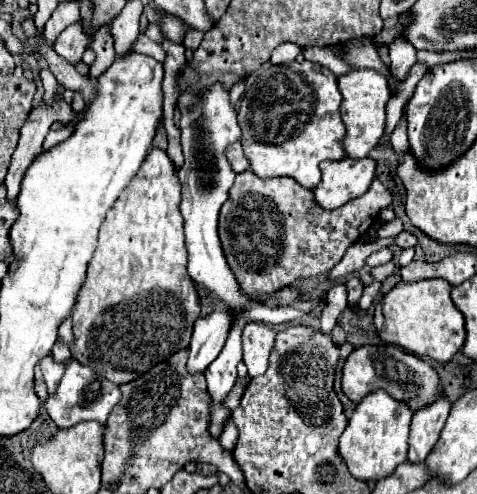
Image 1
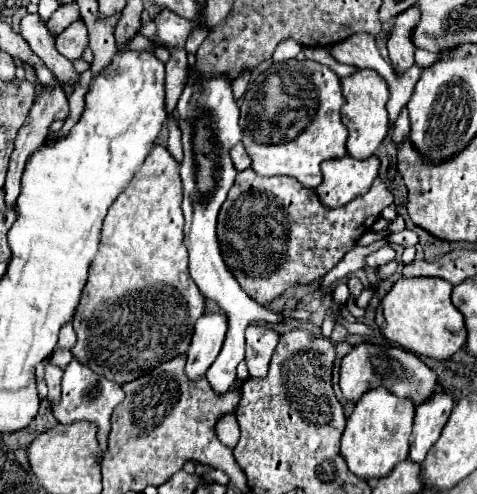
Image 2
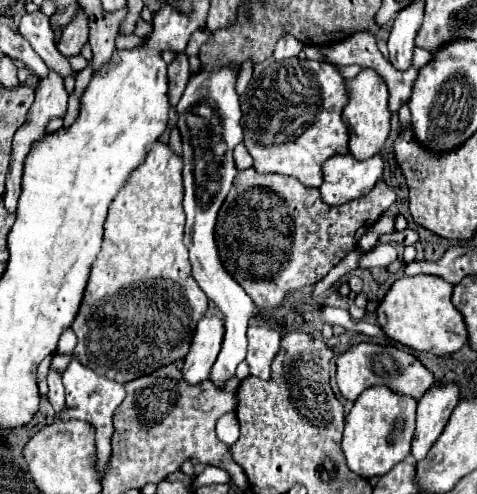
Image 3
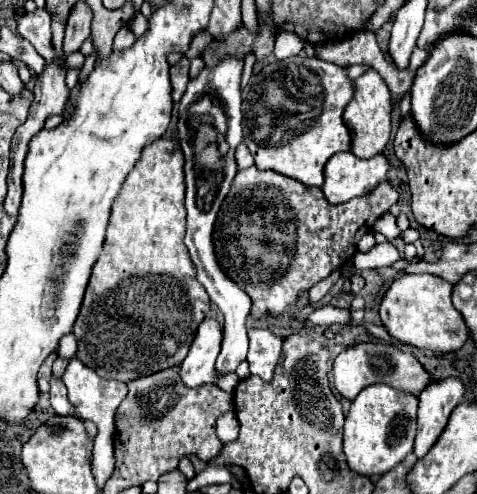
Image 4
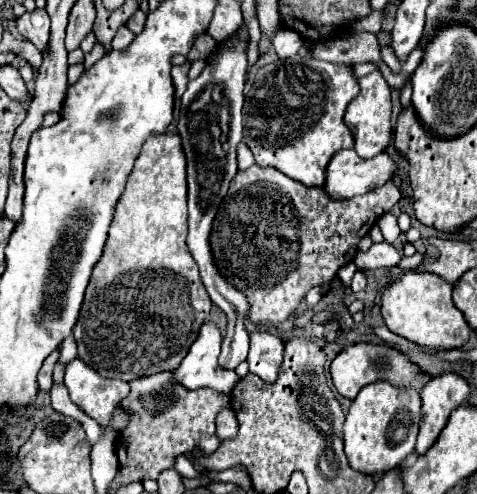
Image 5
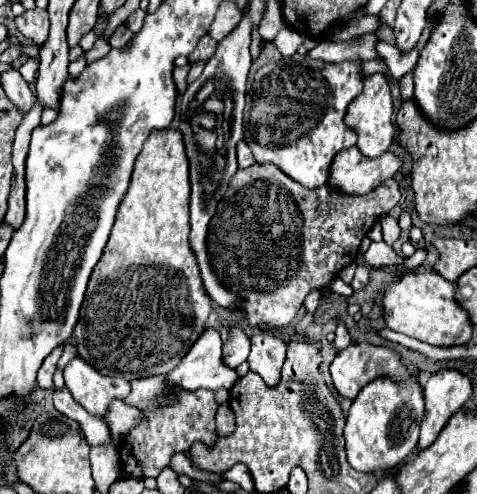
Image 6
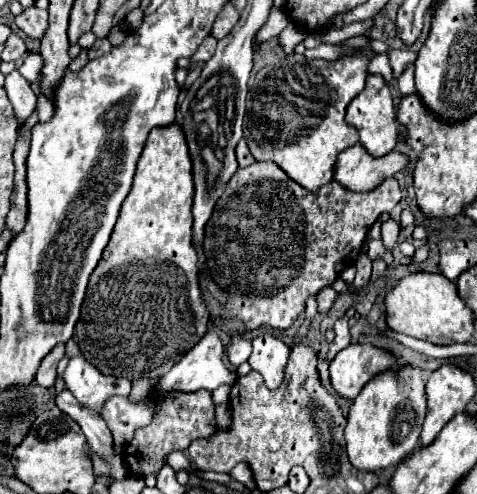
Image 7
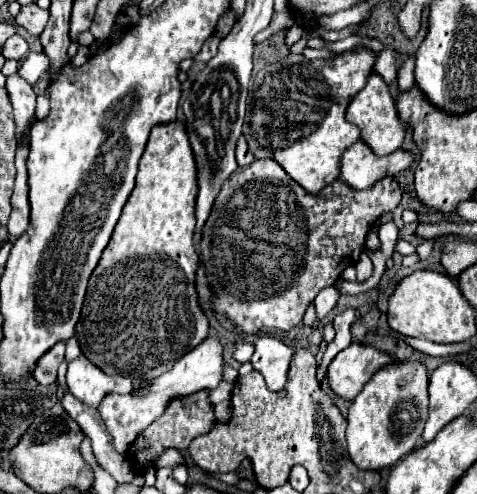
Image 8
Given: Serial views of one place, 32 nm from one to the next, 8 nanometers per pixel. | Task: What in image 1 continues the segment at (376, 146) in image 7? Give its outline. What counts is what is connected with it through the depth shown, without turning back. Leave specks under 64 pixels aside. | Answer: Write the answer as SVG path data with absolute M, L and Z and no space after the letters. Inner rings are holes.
M354 68L348 74L338 76L338 88L342 92L342 122L346 126L346 136L342 140L342 148L348 158L366 158L372 148L376 148L380 136L384 134L386 124L386 102L390 100L388 80L384 74L376 70L360 70Z

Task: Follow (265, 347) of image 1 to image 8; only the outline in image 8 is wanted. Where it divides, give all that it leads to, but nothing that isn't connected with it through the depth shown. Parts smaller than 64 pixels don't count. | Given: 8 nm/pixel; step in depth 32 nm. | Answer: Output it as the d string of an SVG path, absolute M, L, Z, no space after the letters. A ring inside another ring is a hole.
M260 336L254 340L254 356L252 356L252 366L258 370L266 386L274 392L282 390L288 378L288 366L292 358L292 348L282 344L280 340L272 336Z

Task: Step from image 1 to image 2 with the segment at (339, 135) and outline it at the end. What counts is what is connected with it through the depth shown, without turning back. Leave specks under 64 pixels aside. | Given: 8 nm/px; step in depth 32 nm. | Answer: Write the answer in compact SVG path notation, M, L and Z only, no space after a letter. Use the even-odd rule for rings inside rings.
M286 60L272 64L240 98L240 126L244 132L242 144L252 160L252 170L256 170L258 176L292 176L306 188L320 186L320 162L346 156L348 132L340 120L342 104L344 96L340 78L328 66L312 60ZM278 100L286 102L286 110L272 122L268 104Z

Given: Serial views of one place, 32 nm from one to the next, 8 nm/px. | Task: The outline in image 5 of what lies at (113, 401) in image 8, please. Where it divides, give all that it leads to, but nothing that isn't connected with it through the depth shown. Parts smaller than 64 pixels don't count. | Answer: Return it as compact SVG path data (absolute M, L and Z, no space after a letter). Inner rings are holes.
M204 322L196 342L190 346L182 364L174 370L174 376L188 390L194 388L214 388L230 394L238 382L236 372L222 370L218 366L222 334L214 322ZM118 406L118 408L114 410L114 418L112 418L112 426L114 426L114 430L120 432L120 430L128 424L128 420L130 420L130 414L124 412L124 410Z

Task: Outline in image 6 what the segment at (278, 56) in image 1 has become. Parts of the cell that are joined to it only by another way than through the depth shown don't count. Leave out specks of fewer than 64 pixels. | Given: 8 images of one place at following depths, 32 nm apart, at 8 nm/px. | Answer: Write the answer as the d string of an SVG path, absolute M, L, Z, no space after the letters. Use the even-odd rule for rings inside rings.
M282 28L272 42L282 56L292 56L292 54L296 54L298 46L304 42L304 34L300 34L294 28Z

